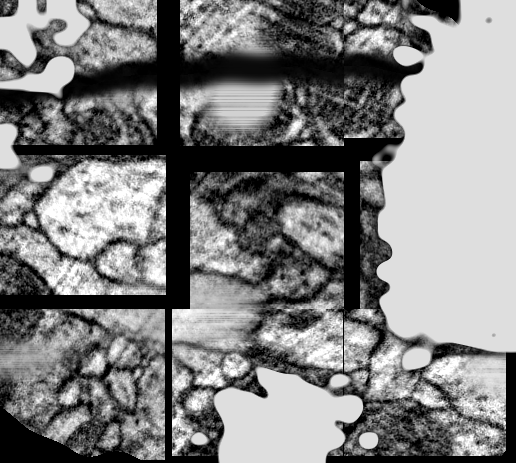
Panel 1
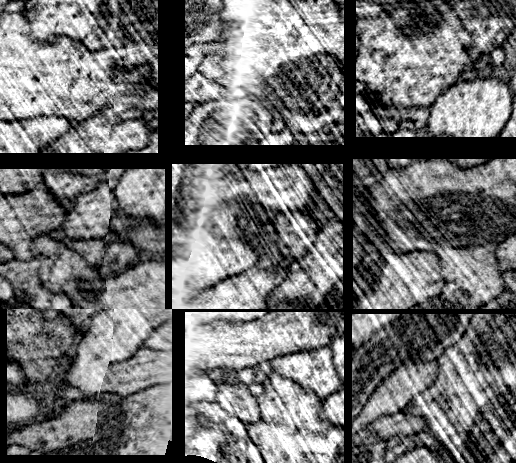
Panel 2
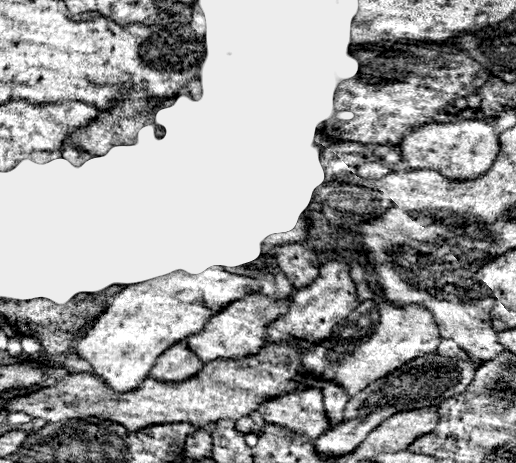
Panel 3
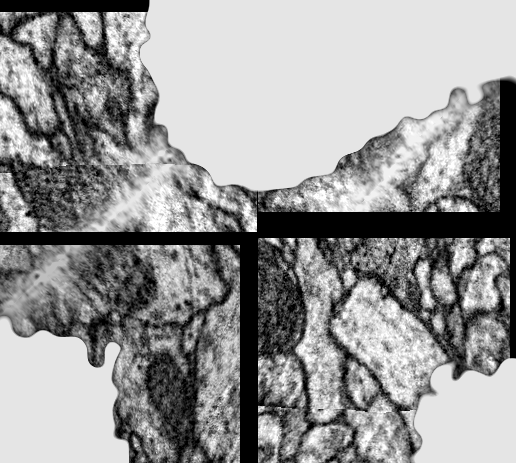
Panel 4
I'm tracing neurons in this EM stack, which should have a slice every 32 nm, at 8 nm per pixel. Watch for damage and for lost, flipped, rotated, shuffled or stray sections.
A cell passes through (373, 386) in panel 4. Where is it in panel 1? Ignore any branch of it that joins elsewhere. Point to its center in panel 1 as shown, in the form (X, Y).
(120, 263)

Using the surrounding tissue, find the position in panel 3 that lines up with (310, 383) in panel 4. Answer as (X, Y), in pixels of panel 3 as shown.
(166, 416)

